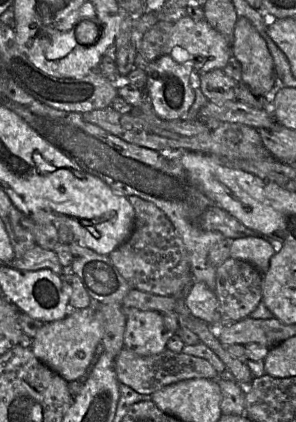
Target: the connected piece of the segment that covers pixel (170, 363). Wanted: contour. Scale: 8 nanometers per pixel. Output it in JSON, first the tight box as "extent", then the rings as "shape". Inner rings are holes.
{"extent":[114,347,219,395],"shape":[[[124,347],[115,358],[114,368],[119,383],[129,386],[139,394],[152,395],[164,386],[184,380],[219,379],[219,374],[206,359],[169,349],[156,355],[140,356]]]}

